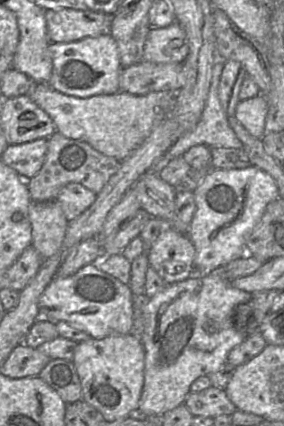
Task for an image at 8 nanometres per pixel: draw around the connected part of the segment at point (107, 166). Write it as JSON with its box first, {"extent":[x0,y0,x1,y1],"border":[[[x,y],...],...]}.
{"extent":[25,131,121,201],"border":[[[57,131],[49,138],[44,139],[47,139],[47,152],[44,163],[34,177],[25,179],[32,201],[54,201],[60,190],[69,183],[79,183],[97,195],[121,166],[121,162],[113,157],[100,153],[87,142],[69,139]]]}

